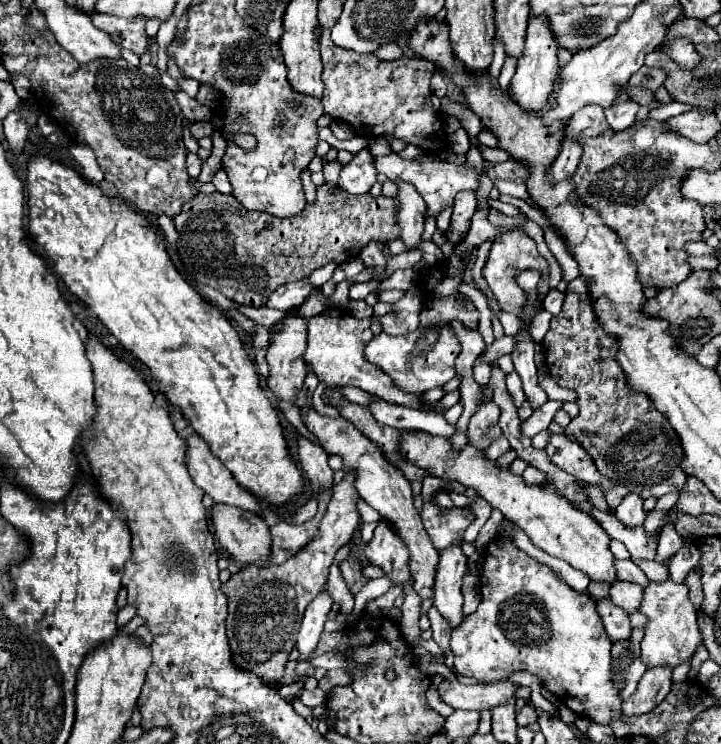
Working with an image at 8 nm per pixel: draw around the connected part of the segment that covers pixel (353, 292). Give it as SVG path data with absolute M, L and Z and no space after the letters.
M366 281L366 283L356 283L356 285L350 287L350 299L352 299L352 301L362 301L368 293L376 291L378 285L380 285L380 283L376 283L376 281L372 281L372 283L370 283L370 281Z

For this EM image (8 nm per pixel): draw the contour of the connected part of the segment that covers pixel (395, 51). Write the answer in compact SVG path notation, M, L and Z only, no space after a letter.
M388 43L380 46L374 54L382 60L394 60L400 58L403 51L397 43Z

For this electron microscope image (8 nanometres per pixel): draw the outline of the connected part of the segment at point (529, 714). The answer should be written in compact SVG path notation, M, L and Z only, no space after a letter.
M528 703L528 705L524 705L520 711L518 711L518 715L516 715L516 723L518 725L530 725L530 723L536 723L536 717L534 717L536 713L534 713L534 709L532 709L532 705Z

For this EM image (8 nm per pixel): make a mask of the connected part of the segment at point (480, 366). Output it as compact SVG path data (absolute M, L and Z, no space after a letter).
M478 357L474 363L474 381L478 385L486 385L490 381L490 371L492 371L490 363L486 363L484 359Z

